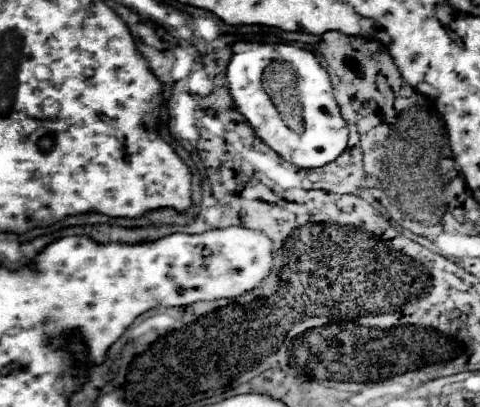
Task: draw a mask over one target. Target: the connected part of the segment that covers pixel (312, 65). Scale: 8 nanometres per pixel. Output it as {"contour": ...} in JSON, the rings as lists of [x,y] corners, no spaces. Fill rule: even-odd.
{"contour":[[[235,43],[233,45],[233,59],[227,67],[227,83],[229,83],[229,91],[231,97],[237,105],[237,109],[241,111],[241,115],[245,117],[245,121],[253,127],[257,139],[261,139],[263,143],[267,143],[281,159],[285,159],[287,163],[295,165],[297,169],[319,169],[331,161],[335,161],[345,149],[347,149],[347,139],[349,139],[349,129],[347,123],[343,121],[341,113],[339,113],[339,105],[333,99],[333,89],[331,89],[331,79],[329,73],[319,65],[319,61],[315,59],[315,55],[307,49],[301,49],[297,45],[255,45],[255,43]],[[269,65],[269,69],[273,69],[273,73],[277,73],[277,83],[283,81],[283,87],[291,89],[291,97],[273,97],[273,101],[269,99],[269,95],[263,89],[263,71]],[[293,75],[297,79],[297,89],[303,91],[303,113],[287,113],[287,101],[289,99],[297,99],[297,89],[293,89]]]}

